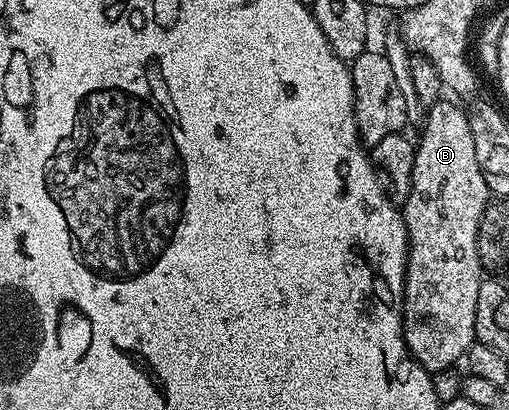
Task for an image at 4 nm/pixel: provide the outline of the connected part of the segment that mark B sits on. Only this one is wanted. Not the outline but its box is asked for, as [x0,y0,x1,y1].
[402,97,490,373]

